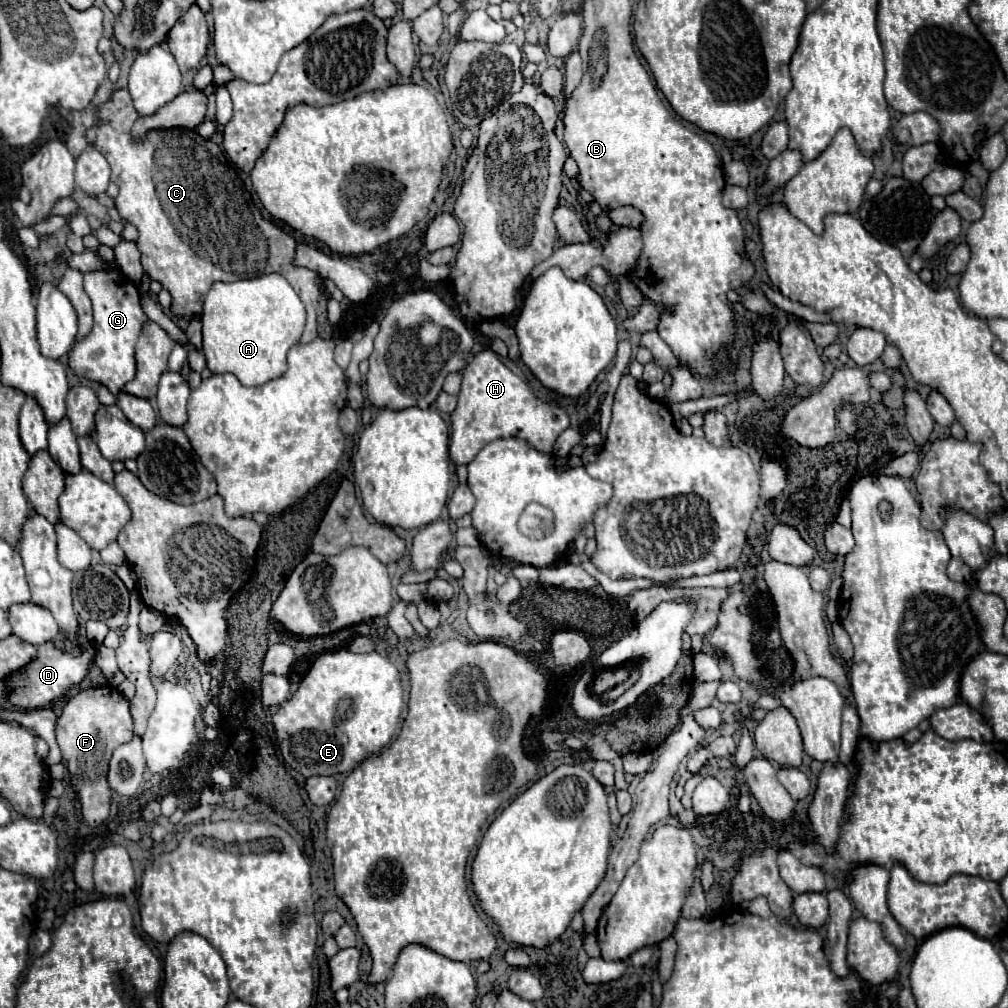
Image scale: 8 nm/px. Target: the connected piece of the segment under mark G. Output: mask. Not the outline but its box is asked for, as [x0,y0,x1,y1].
[69,269,147,393]

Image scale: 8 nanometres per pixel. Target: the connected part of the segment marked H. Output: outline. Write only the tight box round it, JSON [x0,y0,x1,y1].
[449,349,569,465]

